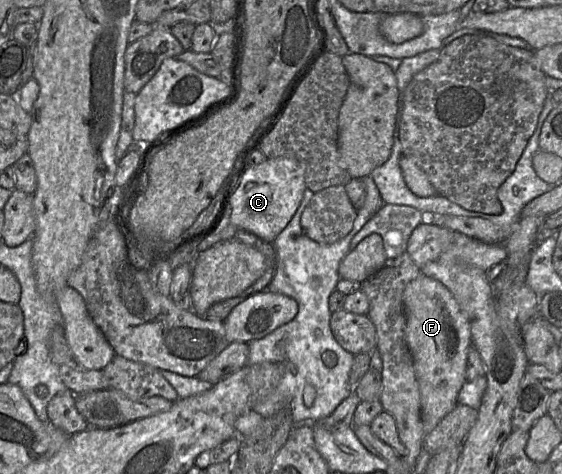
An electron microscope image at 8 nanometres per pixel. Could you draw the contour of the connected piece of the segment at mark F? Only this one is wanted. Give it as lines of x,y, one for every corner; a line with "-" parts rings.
422,273
406,285
402,301
406,316
406,342
420,391
423,430
429,433
458,404
458,393
466,382
470,325
446,286

